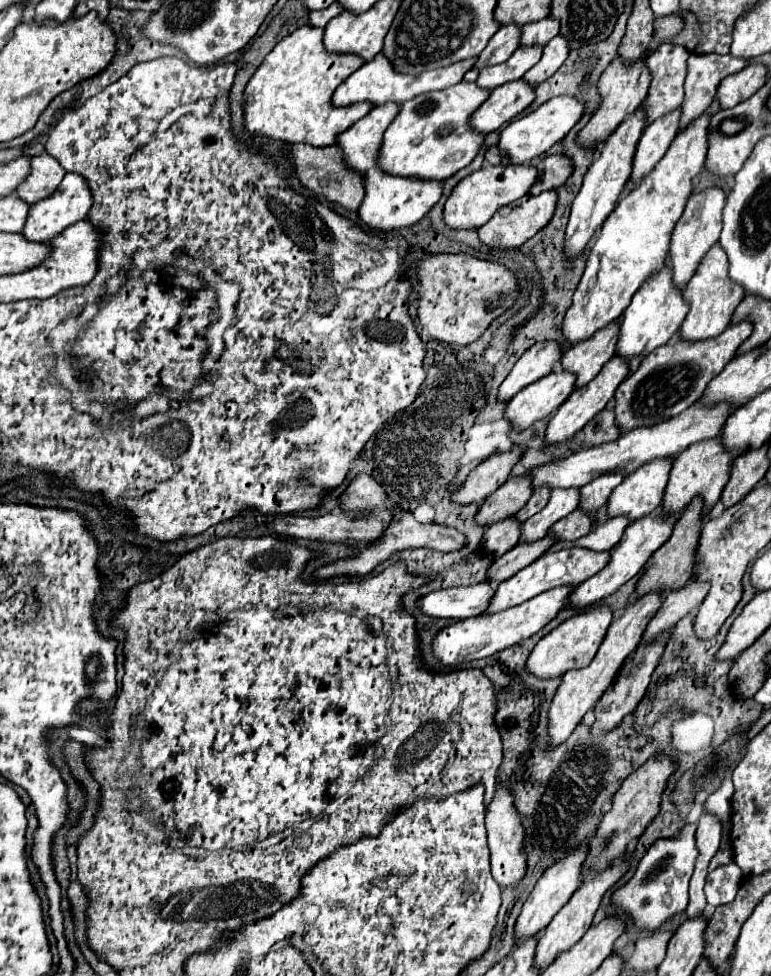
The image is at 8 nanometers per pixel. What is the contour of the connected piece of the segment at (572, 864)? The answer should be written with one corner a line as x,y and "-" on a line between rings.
584,842
582,846
578,846
578,850
574,850
572,856
566,856
562,862
556,862
554,866
550,866
542,878
536,882
530,898
526,900
518,920
516,920
516,926
514,926
514,938
516,942
522,942
522,940
528,940
528,938
534,938
538,936
548,924
550,920
560,912
560,908
568,902
568,898
578,890
580,882
582,882
582,862
586,858
586,852
588,852
588,842

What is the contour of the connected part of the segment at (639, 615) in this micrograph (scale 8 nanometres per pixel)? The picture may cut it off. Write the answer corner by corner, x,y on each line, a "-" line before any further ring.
646,594
644,598
630,602
624,610
624,614
614,620
608,628
608,634
604,638
604,642
598,648
598,654
594,656
592,664
582,668
582,670
570,670
562,676
562,684
550,704
548,716
550,716
550,724
548,724
548,740
550,740
550,748
562,744
568,740
568,736
574,732
574,728
582,722
582,718
586,716
586,712
590,712
594,708
594,704
602,698
602,694
612,686
612,682
618,676
618,670
622,668
624,660
628,658
628,654
632,654
642,638
642,632
646,628
646,624
652,620
652,616
658,612
658,608
662,606
662,596
660,594

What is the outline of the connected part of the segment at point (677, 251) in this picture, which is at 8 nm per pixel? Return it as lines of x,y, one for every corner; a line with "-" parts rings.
708,188
704,192
692,194
684,214
680,216
678,224
674,226
672,240
670,240
670,254
668,254
668,264
672,268
672,282
678,290
684,290
684,286
690,282
694,276
696,268
700,266
700,260
704,254
718,242
720,230
722,230
722,208
724,208
726,194
720,188

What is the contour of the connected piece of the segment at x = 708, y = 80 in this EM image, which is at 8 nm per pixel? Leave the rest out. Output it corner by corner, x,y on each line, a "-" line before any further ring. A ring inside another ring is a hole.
690,54
688,76
684,82
686,98
680,114
680,130
700,118
710,108
718,84
726,76
740,72
744,66
746,60
742,58
730,58
720,54

